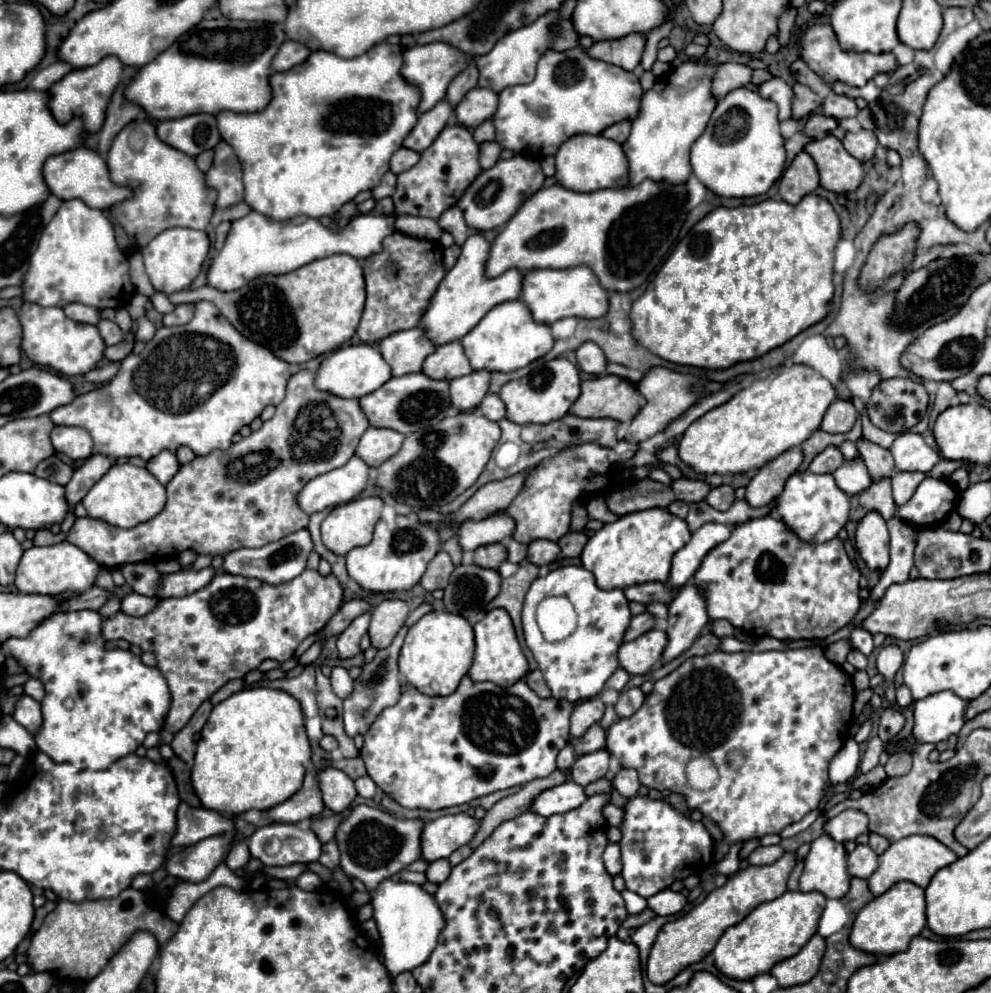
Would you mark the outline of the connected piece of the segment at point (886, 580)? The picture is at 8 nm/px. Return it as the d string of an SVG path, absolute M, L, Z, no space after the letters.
M893 517L889 523L891 533L891 561L885 573L881 573L879 583L871 591L869 599L877 601L883 597L889 585L903 583L909 579L909 571L913 569L913 549L915 549L915 535L913 529L907 527L899 517Z

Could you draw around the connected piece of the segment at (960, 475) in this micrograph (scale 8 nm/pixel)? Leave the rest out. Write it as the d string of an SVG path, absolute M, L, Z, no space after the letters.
M957 469L957 471L949 477L949 481L953 483L953 487L955 487L957 491L965 491L965 489L969 487L969 477L967 477L967 471L965 471L965 469Z

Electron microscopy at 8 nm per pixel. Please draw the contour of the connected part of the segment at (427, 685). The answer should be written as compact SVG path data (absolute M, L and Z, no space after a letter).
M431 611L407 631L399 655L399 671L409 685L425 695L451 695L469 671L473 649L473 627L467 619L447 611Z

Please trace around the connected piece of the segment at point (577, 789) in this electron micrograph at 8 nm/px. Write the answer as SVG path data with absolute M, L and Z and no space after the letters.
M565 781L561 785L555 785L553 789L541 791L533 799L533 805L529 811L543 815L543 817L551 817L555 813L567 813L567 811L579 807L585 799L587 799L587 795L581 785L577 785L573 781Z

